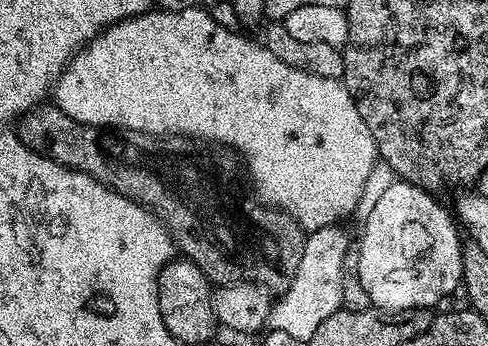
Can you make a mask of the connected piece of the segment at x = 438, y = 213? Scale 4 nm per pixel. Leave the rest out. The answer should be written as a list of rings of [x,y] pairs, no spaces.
[[[398,179],[364,220],[362,242],[356,245],[360,251],[358,274],[373,308],[430,309],[461,286],[464,241],[458,238],[459,226],[451,210],[449,213],[434,197],[433,192]]]

